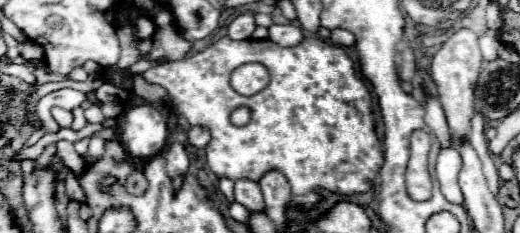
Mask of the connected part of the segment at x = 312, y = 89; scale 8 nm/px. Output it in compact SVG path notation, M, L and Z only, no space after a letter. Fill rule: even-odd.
M222 37L216 43L208 45L204 51L182 61L156 65L144 71L142 77L146 83L160 85L168 91L172 105L178 109L180 115L184 115L190 127L200 125L210 129L212 139L206 147L206 163L216 177L228 177L234 181L260 181L264 173L276 169L290 183L292 195L288 205L300 211L312 209L322 199L318 195L318 189L326 189L336 195L366 193L382 167L384 155L374 129L370 91L362 77L356 73L354 61L348 57L348 53L342 47L330 45L320 37L306 37L296 47L280 47L270 39L234 41L230 37ZM244 63L262 63L270 73L268 87L250 97L238 95L230 87L230 73ZM240 105L252 109L252 119L244 127L236 127L230 123L230 113Z

